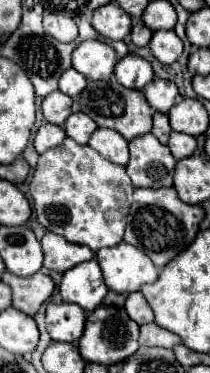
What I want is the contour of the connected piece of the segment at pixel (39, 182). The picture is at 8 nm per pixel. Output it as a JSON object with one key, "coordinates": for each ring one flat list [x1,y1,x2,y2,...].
{"coordinates":[[66,139,62,145,40,155,30,183,38,221,66,241,86,245,92,251,122,241,132,193,132,181,122,165,100,157,92,147,78,145,72,139]]}

